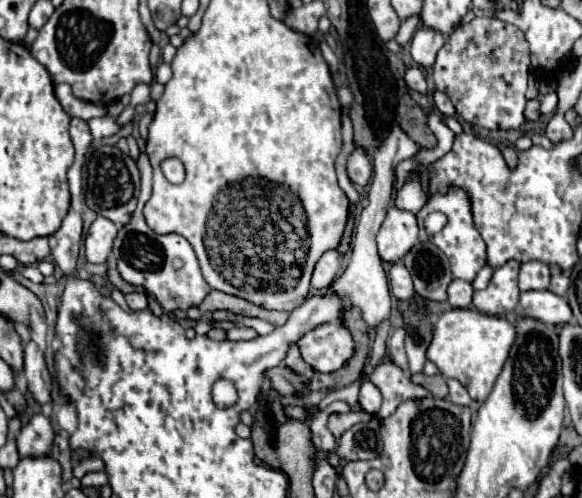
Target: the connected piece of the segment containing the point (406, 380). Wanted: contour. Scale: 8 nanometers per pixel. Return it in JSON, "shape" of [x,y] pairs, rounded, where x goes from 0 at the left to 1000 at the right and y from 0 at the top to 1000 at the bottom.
{"shape":[[[656,727],[639,747],[625,755],[625,763],[639,763],[656,787],[656,819],[649,827],[653,839],[667,839],[680,827],[680,819],[698,803],[725,803],[742,795],[729,775],[718,775],[704,763],[704,751],[694,747],[677,727]]]}

